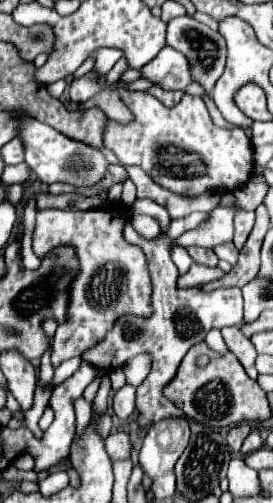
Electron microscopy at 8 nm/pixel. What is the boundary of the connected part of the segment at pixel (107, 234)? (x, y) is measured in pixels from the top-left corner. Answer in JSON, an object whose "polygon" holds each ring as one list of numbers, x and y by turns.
{"polygon":[[114,203,112,209,88,209,88,211,64,211,64,209,38,209,36,229,32,235,32,251,38,257,46,257,56,247,74,247,80,261,78,273,70,285,70,303,66,323,62,323,52,341,52,365,82,357,86,349,98,345,112,325,126,313,138,317,152,315,152,279,148,261,138,245,124,239,126,211,122,203]]}

